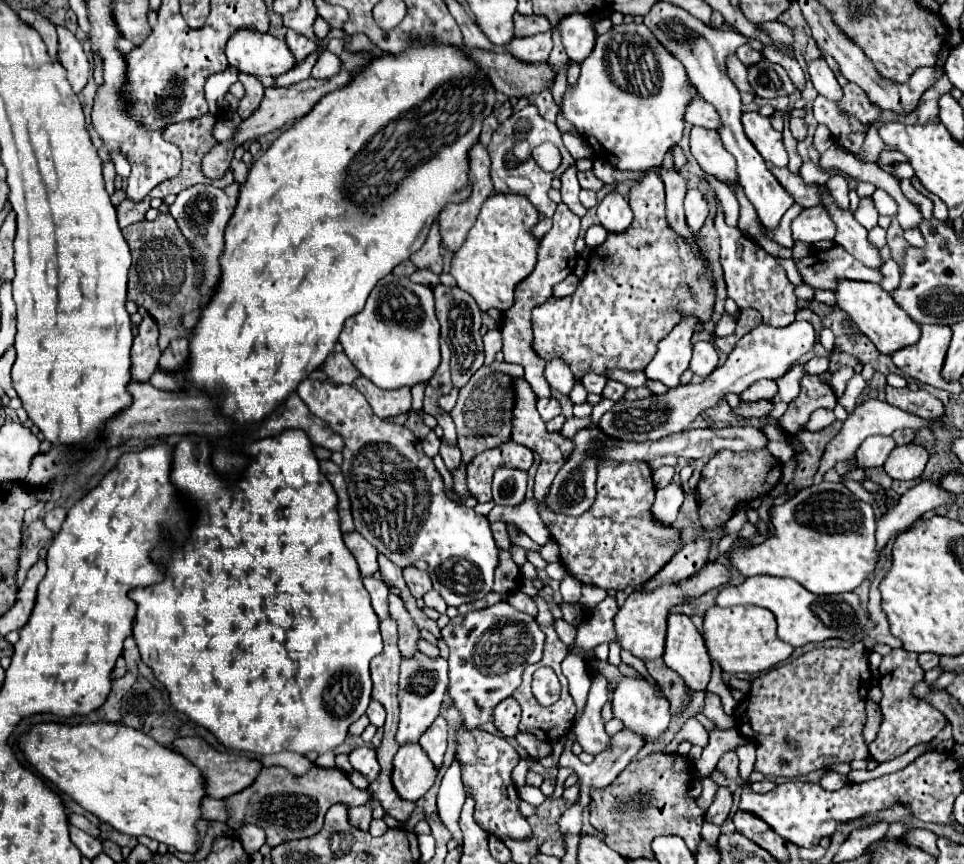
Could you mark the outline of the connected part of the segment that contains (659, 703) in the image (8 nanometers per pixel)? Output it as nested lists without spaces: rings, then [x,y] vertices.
[[[624,676],[618,688],[612,694],[614,716],[624,722],[624,728],[644,736],[644,740],[656,740],[670,724],[670,704],[664,694],[656,690],[656,686],[642,676]]]

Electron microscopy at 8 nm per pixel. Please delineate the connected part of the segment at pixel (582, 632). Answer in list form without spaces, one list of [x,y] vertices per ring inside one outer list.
[[[608,596],[604,602],[600,602],[600,606],[596,606],[596,610],[580,624],[576,646],[570,646],[570,652],[580,654],[578,648],[592,650],[602,642],[608,642],[608,644],[616,642],[616,632],[614,632],[616,612],[618,612],[618,604],[614,598]]]

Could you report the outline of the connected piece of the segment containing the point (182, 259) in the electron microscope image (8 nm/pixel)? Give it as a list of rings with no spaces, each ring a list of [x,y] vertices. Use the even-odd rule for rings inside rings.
[[[158,214],[154,222],[136,222],[122,230],[124,240],[132,252],[132,266],[128,272],[128,298],[144,306],[160,328],[160,348],[166,350],[174,338],[190,338],[190,330],[182,328],[182,316],[200,304],[196,290],[202,266],[192,262],[192,248],[184,242],[180,228],[170,214]]]

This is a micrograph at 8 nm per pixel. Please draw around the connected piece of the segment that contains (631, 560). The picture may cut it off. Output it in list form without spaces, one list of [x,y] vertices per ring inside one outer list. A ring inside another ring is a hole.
[[[604,460],[598,464],[598,476],[596,476],[596,500],[586,512],[586,518],[568,518],[554,514],[550,508],[540,506],[540,516],[550,532],[550,538],[560,546],[560,562],[566,568],[568,574],[572,574],[578,582],[598,586],[604,590],[626,590],[628,586],[638,588],[640,584],[654,578],[678,552],[682,546],[680,530],[668,524],[660,524],[652,518],[650,506],[654,502],[654,482],[652,482],[652,470],[646,462],[612,462]]]

